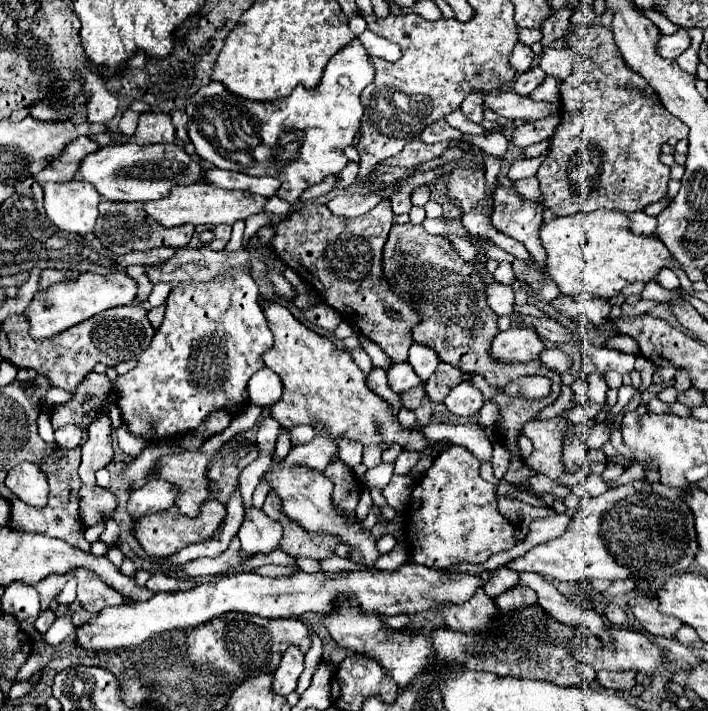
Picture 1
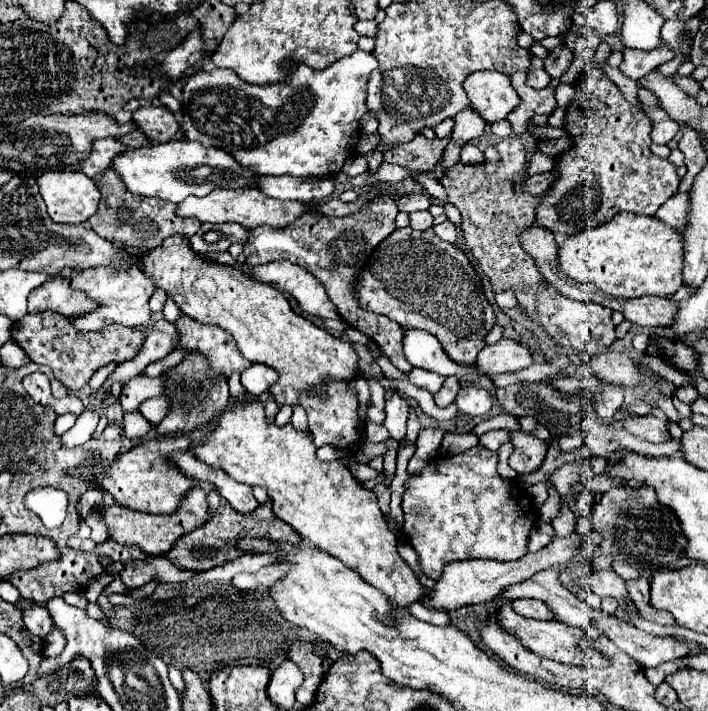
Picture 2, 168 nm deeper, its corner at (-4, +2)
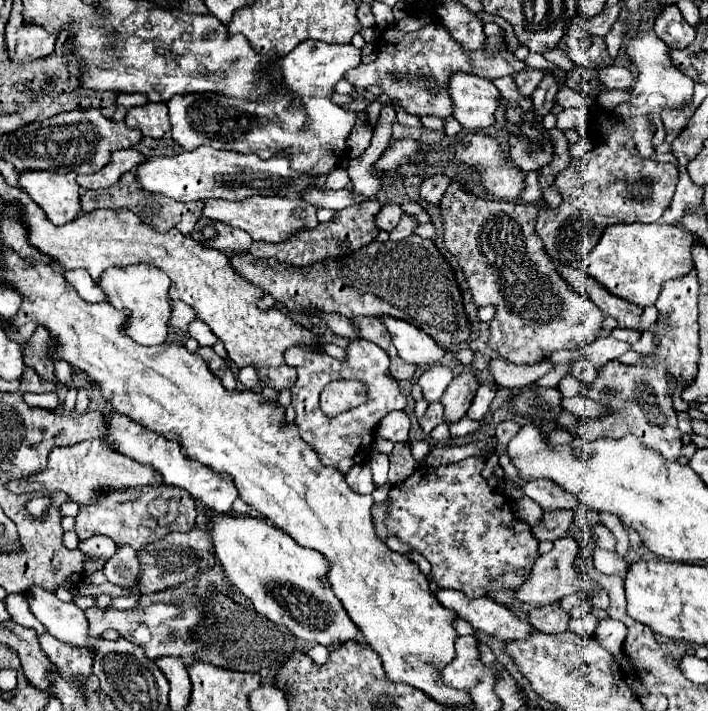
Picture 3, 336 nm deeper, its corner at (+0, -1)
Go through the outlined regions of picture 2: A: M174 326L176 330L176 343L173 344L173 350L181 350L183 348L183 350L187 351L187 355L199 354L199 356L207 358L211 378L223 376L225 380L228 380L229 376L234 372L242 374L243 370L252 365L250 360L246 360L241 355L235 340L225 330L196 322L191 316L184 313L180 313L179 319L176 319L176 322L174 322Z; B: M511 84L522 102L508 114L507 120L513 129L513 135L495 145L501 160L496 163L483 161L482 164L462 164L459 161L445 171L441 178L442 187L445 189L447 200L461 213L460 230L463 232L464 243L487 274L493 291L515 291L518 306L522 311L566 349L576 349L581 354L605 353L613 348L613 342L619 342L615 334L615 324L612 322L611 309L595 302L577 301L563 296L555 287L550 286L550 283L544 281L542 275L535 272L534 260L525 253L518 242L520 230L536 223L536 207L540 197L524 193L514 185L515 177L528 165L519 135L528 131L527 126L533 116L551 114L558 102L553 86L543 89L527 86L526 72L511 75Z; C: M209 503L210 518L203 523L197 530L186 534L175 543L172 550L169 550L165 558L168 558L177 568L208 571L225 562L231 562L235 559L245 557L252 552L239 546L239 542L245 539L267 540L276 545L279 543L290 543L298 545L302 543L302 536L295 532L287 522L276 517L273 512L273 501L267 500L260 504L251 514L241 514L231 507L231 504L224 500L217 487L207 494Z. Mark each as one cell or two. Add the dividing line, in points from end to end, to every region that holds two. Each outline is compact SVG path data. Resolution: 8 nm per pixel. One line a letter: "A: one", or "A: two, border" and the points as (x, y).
A: one
B: one
C: one

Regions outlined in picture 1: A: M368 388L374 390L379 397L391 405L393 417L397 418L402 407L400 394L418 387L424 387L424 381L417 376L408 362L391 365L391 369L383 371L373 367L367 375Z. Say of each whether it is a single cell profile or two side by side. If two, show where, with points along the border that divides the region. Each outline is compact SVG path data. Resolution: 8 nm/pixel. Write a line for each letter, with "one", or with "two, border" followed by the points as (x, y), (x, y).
A: two, border (386, 371), (388, 384), (399, 394)

